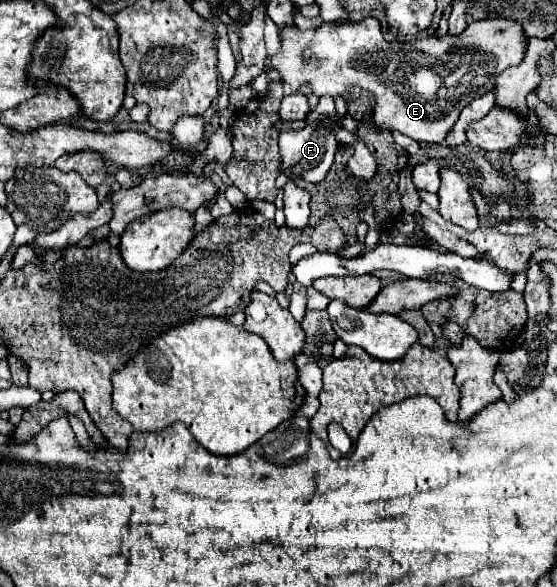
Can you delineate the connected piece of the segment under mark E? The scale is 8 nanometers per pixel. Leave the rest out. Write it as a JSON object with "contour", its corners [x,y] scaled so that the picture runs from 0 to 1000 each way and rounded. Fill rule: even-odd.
{"contour":[[[671,29],[646,39],[578,39],[553,53],[524,43],[510,46],[503,60],[506,83],[488,101],[488,118],[506,124],[506,138],[521,141],[524,155],[535,155],[542,141],[557,138],[571,165],[625,165],[625,152],[643,145],[671,158],[671,210],[682,220],[718,223],[750,244],[794,244],[829,182],[855,169],[855,162],[883,155],[883,131],[934,107],[944,87],[937,46],[916,32],[869,32],[844,39],[819,63],[772,60],[747,70],[693,70]],[[549,80],[560,83],[557,104],[542,97]]]}

